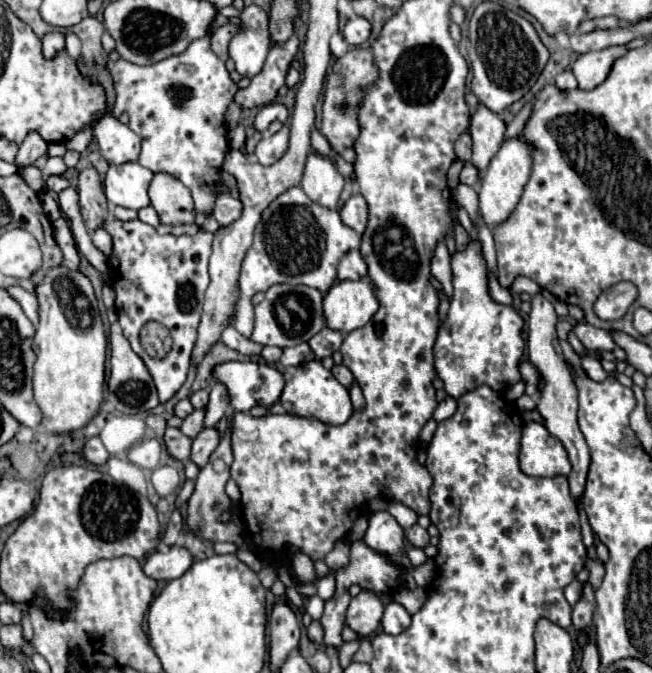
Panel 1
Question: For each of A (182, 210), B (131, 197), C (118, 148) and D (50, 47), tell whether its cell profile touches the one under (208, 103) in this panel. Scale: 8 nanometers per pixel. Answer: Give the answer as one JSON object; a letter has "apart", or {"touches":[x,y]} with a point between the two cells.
{"A":{"touches":[184,185]},"B":{"touches":[145,167]},"C":{"touches":[139,138]},"D":"apart"}

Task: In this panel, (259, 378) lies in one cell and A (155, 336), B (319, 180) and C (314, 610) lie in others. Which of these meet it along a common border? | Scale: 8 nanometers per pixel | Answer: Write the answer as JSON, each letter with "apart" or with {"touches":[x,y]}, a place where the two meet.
{"A":"apart","B":"apart","C":"apart"}

